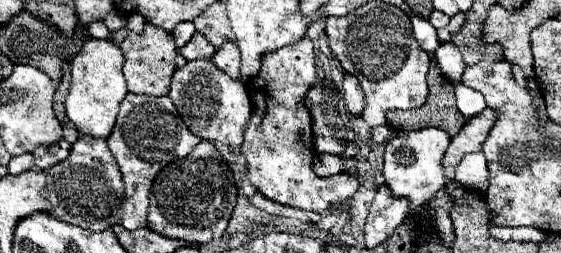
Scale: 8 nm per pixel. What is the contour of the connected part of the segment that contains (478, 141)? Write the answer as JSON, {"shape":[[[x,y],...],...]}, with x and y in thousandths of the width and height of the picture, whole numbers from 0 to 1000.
{"shape":[[[868,423],[861,447],[854,447],[840,478],[832,478],[825,494],[822,526],[815,526],[815,542],[804,549],[804,573],[790,621],[790,668],[800,708],[807,708],[811,660],[818,652],[818,636],[825,628],[829,605],[857,597],[857,573],[868,549],[872,510],[882,494],[882,470],[886,470],[886,455],[879,447],[879,431]]]}

